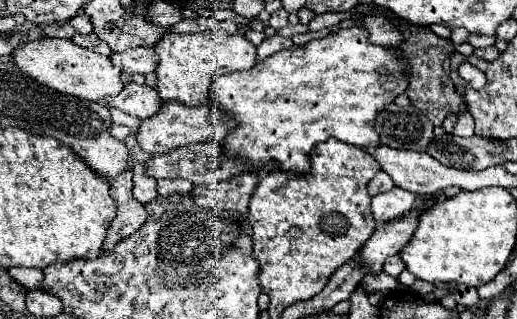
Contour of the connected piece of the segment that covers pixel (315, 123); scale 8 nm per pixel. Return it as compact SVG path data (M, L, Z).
M359 26L341 28L301 48L281 50L245 72L217 76L211 83L209 99L237 122L221 152L213 152L211 142L177 148L163 156L151 156L147 174L153 178L185 178L193 186L211 186L241 172L259 174L273 162L279 162L283 172L307 174L311 148L331 136L359 148L379 148L381 142L373 130L375 116L405 92L407 84L407 72L395 60L393 50L369 44L367 32Z

